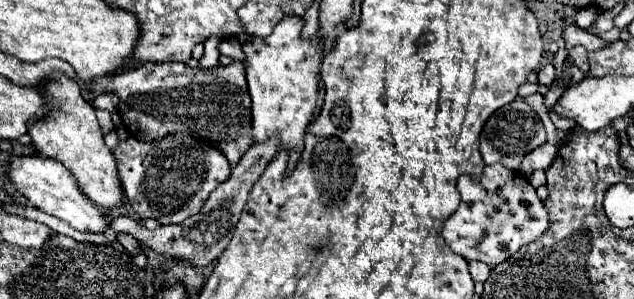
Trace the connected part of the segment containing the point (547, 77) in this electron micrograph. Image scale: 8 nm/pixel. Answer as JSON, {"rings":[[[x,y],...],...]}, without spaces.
{"rings":[[[545,64],[545,66],[541,66],[541,70],[539,70],[539,84],[543,84],[543,86],[551,86],[553,82],[555,82],[555,68],[553,68],[553,64]]]}

